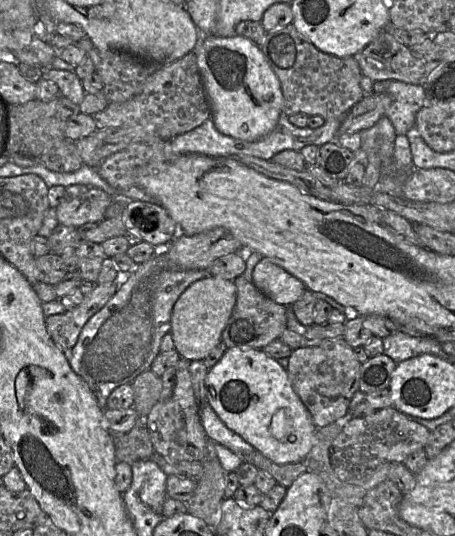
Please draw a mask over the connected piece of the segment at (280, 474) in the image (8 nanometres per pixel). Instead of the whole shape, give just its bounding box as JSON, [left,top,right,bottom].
[235,450,309,488]

